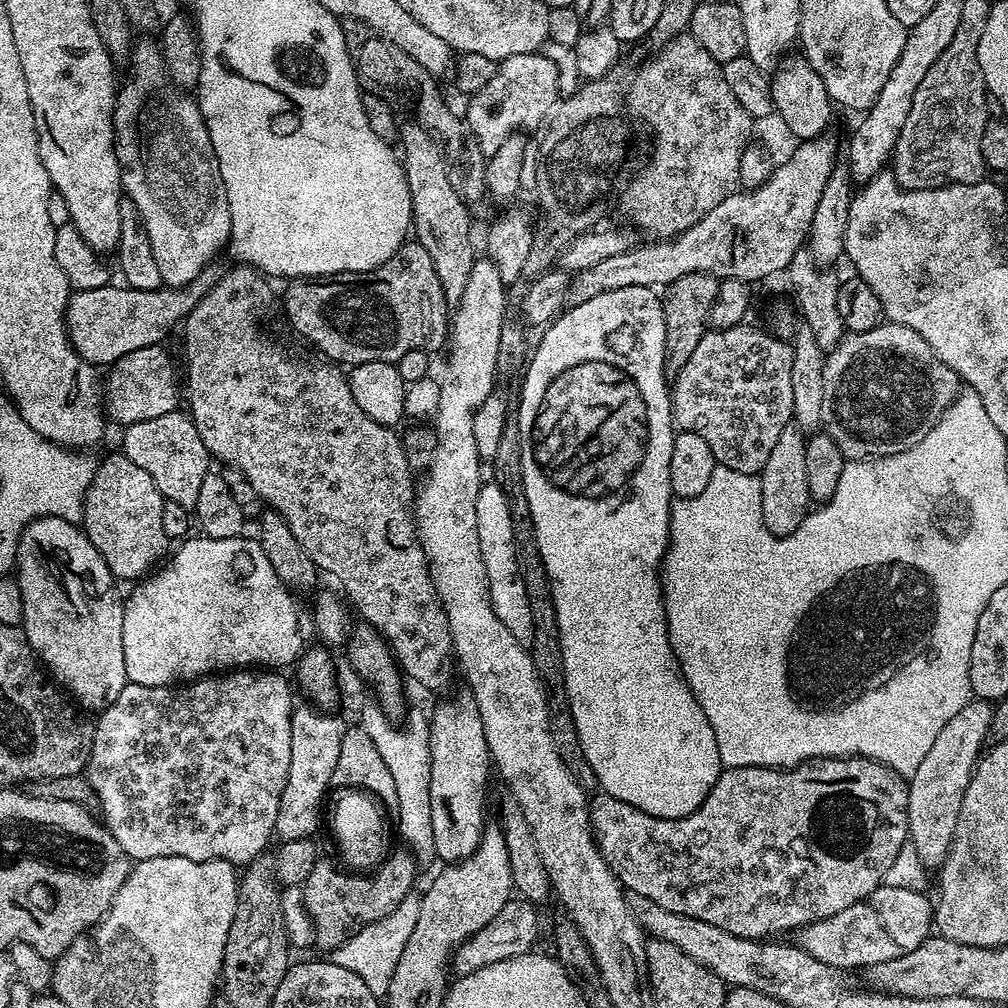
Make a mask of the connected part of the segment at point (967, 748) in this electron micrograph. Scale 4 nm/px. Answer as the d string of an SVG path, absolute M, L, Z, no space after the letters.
M969 700L946 726L934 738L934 746L926 750L926 758L922 758L918 770L908 780L908 838L917 850L918 858L928 870L939 869L948 857L950 846L954 842L954 830L958 830L958 813L962 810L962 798L966 798L966 786L970 786L970 778L976 771L976 761L980 759L992 730L993 705L986 700Z

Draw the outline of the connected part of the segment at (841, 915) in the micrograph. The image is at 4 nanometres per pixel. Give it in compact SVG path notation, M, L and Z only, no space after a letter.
M882 884L867 899L854 903L830 918L797 929L794 940L797 947L814 954L820 962L841 971L867 968L878 962L900 958L916 950L931 935L934 926L934 906L921 891L894 888Z

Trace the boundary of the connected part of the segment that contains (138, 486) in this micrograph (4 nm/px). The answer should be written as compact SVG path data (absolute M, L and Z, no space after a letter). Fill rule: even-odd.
M123 454L108 456L97 463L96 472L84 495L82 530L98 554L102 554L117 581L139 581L165 559L170 548L166 530L162 530L165 499L158 486L154 486L150 474L146 474L142 466L134 466L134 462Z

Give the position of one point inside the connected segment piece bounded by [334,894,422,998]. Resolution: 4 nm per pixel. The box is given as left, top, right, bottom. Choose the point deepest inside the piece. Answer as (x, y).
(372, 953)

